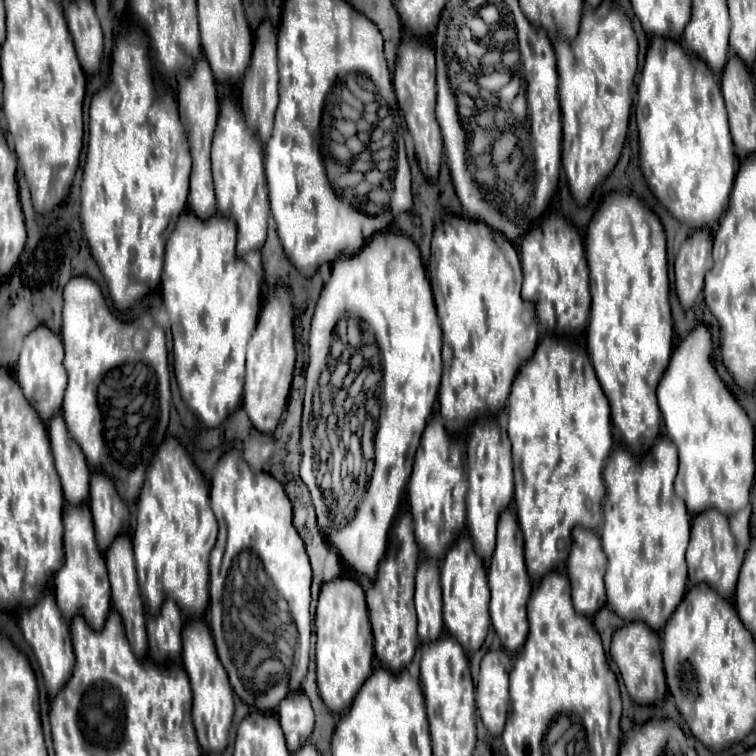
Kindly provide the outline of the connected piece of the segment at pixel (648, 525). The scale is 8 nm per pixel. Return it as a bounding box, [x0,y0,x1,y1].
[600,436,690,630]

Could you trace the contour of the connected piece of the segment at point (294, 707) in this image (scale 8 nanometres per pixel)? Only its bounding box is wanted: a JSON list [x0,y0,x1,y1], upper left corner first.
[278,690,314,752]

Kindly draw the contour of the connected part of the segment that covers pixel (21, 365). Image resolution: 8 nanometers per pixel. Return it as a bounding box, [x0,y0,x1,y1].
[14,324,66,422]

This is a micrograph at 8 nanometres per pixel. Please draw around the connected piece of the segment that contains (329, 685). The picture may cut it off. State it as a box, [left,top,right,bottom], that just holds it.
[316,578,372,714]

